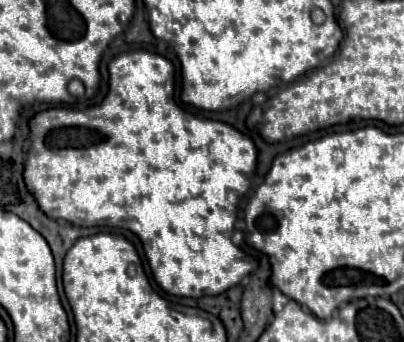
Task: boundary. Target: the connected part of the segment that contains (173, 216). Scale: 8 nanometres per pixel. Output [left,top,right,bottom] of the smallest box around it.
[24,50,258,298]

